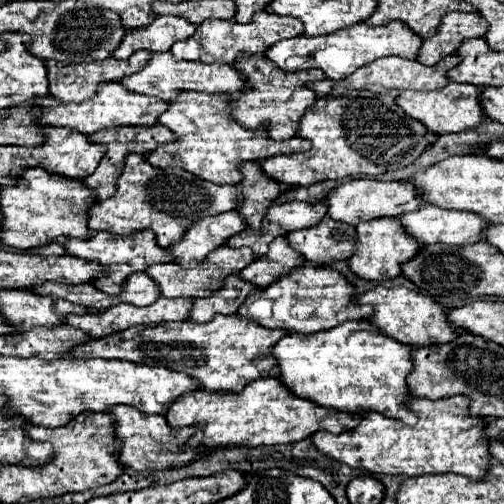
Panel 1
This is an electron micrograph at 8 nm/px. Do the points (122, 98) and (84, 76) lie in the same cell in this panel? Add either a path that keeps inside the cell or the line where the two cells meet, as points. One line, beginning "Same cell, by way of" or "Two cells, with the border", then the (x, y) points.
Two cells, with the border (50, 96), (65, 103), (84, 103), (97, 94), (98, 88), (102, 84), (121, 82)

